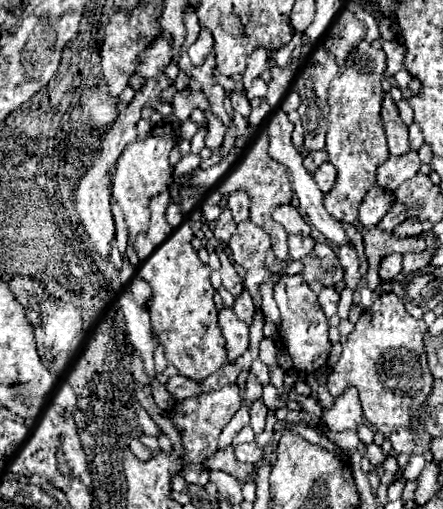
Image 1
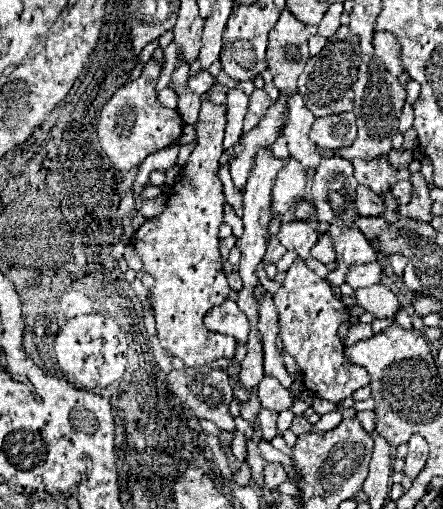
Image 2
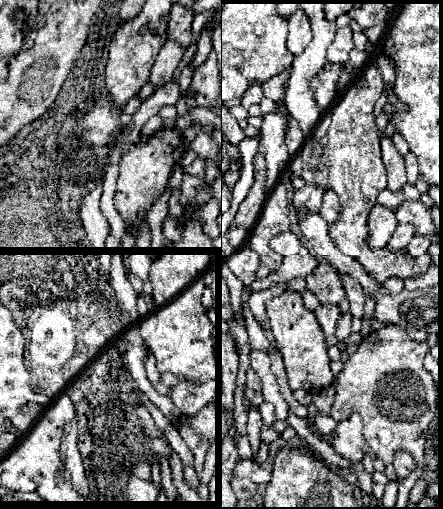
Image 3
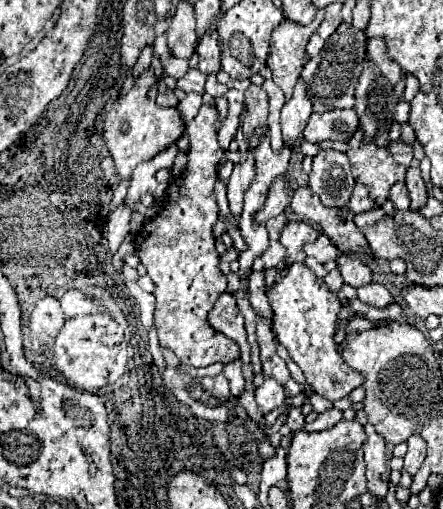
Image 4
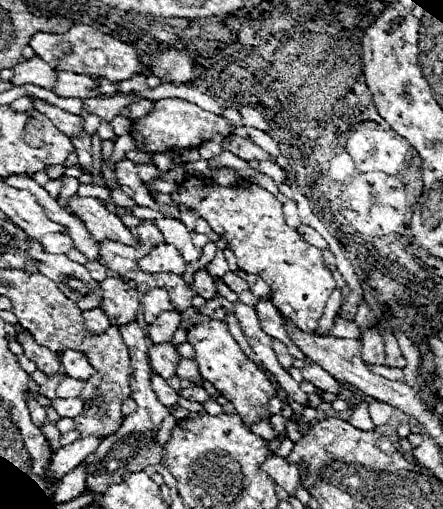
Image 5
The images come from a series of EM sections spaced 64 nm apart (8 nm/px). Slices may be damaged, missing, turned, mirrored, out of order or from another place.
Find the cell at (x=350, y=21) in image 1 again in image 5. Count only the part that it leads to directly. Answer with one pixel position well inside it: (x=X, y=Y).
(x=0, y=242)

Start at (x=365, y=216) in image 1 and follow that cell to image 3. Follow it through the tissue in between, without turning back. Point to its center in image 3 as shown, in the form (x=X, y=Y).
(x=382, y=223)

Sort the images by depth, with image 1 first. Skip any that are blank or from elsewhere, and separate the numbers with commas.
1, 3, 5, 4, 2

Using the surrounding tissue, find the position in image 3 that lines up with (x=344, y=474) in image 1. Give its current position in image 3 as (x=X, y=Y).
(x=343, y=493)

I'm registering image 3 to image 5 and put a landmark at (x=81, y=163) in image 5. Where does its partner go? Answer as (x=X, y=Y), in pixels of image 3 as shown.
(x=233, y=118)

